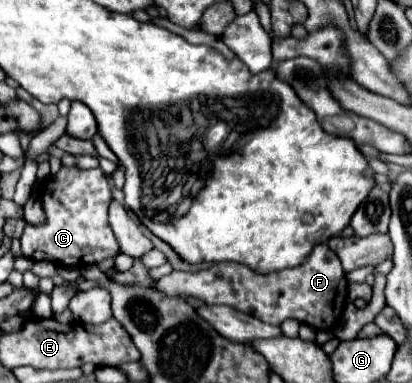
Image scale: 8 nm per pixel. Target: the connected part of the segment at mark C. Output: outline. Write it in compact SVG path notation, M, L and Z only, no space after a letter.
M61 166L61 170L45 180L39 200L45 210L45 222L39 226L25 224L21 236L21 256L29 260L49 260L59 266L83 268L119 254L119 244L107 220L111 188L101 168L79 170Z

